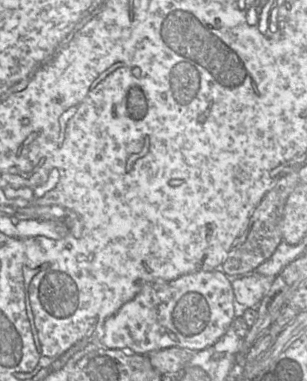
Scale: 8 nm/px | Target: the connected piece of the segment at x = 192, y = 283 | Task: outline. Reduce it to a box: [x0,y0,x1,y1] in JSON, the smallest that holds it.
[98,268,239,354]

